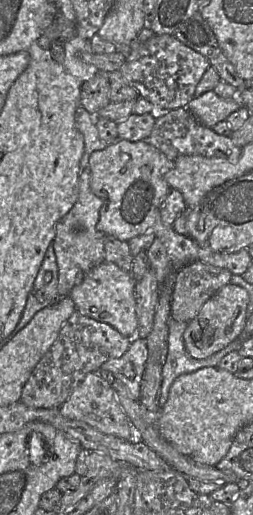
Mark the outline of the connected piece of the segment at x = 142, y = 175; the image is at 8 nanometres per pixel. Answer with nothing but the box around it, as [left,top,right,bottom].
[89,139,199,272]

